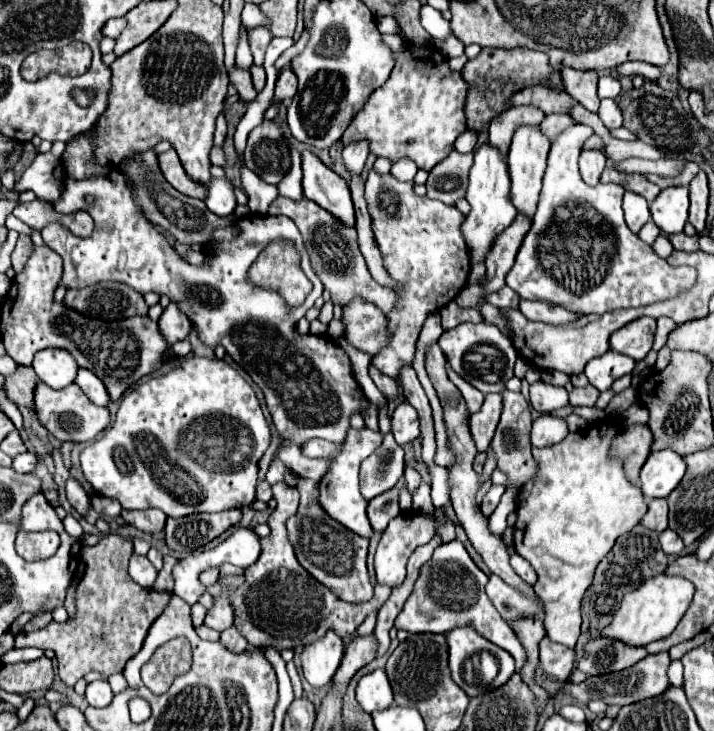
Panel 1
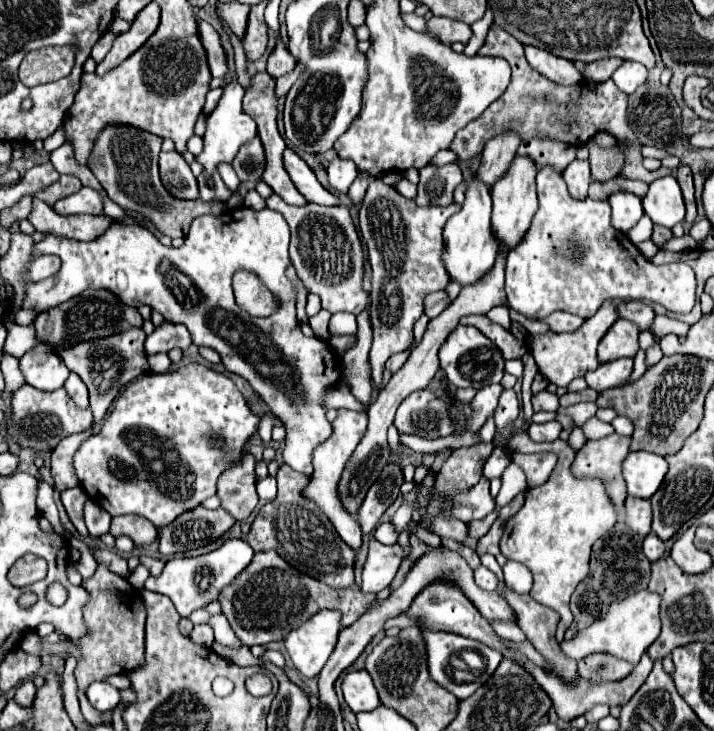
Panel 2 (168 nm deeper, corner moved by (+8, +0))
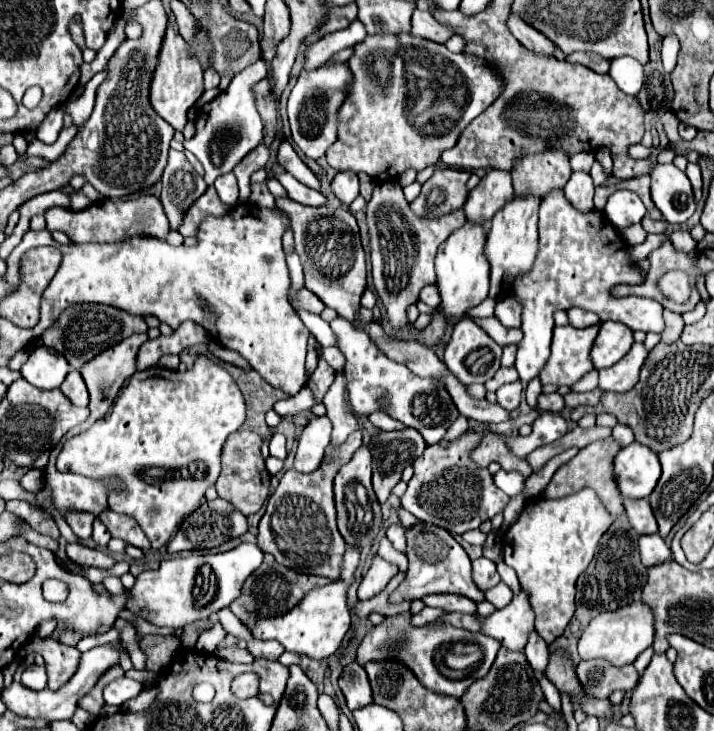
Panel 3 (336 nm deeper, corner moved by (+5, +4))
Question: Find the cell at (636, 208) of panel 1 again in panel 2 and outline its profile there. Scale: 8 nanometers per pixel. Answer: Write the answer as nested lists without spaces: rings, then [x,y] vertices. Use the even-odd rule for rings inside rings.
[[[616,192],[608,198],[610,206],[612,206],[612,222],[614,228],[620,232],[628,232],[632,226],[636,226],[636,222],[642,218],[644,208],[638,196],[630,194],[630,192]]]

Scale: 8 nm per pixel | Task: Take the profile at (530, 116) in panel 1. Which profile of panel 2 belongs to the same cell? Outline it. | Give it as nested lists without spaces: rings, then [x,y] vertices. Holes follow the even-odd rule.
[[[506,130],[498,136],[492,136],[482,152],[482,160],[480,160],[480,168],[478,168],[478,178],[492,186],[510,166],[512,158],[516,156],[516,150],[522,142],[522,136],[518,136],[518,132]]]

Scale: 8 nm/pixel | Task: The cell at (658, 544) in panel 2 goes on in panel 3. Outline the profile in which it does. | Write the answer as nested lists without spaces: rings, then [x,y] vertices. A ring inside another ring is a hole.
[[[659,534],[641,536],[639,538],[639,552],[641,552],[641,564],[645,564],[645,568],[663,564],[665,560],[671,558],[671,550]]]

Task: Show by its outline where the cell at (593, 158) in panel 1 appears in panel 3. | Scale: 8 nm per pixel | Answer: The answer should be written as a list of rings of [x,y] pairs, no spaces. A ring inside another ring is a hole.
[[[573,172],[569,182],[563,188],[565,198],[577,208],[579,212],[591,212],[593,208],[593,180],[585,172]]]

